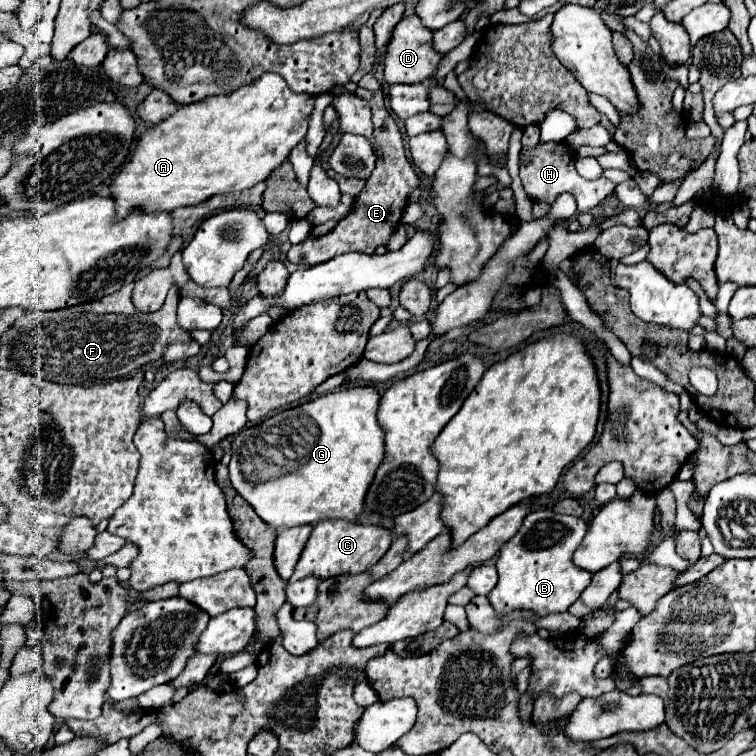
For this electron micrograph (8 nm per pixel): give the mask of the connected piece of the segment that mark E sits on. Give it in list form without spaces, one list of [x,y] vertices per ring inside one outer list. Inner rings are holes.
[[[356,90],[356,96],[366,98],[372,108],[372,122],[374,122],[374,138],[378,144],[378,150],[384,154],[382,160],[378,160],[372,176],[366,182],[364,192],[356,198],[354,202],[354,212],[340,220],[338,226],[328,232],[326,236],[320,238],[308,238],[302,244],[296,244],[288,250],[288,258],[292,258],[294,264],[298,266],[316,266],[326,260],[332,260],[338,254],[346,252],[362,252],[362,254],[372,254],[376,246],[388,242],[390,234],[394,228],[400,224],[402,210],[408,204],[408,194],[418,188],[420,180],[408,162],[404,154],[404,144],[402,144],[402,134],[394,122],[394,118],[386,110],[386,102],[382,92],[368,92],[368,90]]]

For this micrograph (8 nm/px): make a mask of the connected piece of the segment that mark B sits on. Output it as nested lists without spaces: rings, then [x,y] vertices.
[[[548,508],[530,512],[518,532],[502,546],[496,560],[500,580],[488,594],[496,616],[500,618],[514,610],[534,612],[538,618],[552,612],[566,612],[592,580],[590,572],[572,564],[572,552],[578,548],[580,538],[584,538],[586,528],[588,524],[582,518],[556,514]]]

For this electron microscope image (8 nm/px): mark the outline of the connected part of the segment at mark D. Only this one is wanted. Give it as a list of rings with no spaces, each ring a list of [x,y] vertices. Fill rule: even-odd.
[[[416,14],[402,18],[390,36],[390,42],[386,46],[384,56],[384,78],[388,84],[414,84],[430,78],[438,66],[442,56],[432,50],[432,32],[420,24],[420,18]]]

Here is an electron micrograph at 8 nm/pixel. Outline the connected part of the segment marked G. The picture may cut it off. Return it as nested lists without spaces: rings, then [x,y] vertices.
[[[346,386],[346,388],[340,388],[336,392],[330,392],[326,396],[318,396],[302,406],[296,406],[296,408],[290,408],[290,410],[284,410],[268,420],[264,420],[262,424],[256,424],[256,426],[250,426],[250,428],[244,428],[240,430],[236,436],[234,436],[234,442],[232,442],[232,458],[230,458],[230,464],[228,464],[228,470],[230,470],[230,482],[234,486],[234,490],[254,508],[254,512],[272,528],[294,528],[294,526],[304,526],[304,524],[316,524],[316,522],[322,522],[322,520],[346,520],[346,522],[356,522],[358,514],[364,510],[364,496],[368,492],[368,484],[372,482],[372,476],[376,474],[376,468],[380,466],[380,460],[382,460],[382,448],[384,448],[384,436],[382,436],[382,428],[376,420],[376,410],[378,410],[378,402],[380,402],[380,394],[376,388],[370,388],[370,386]]]

